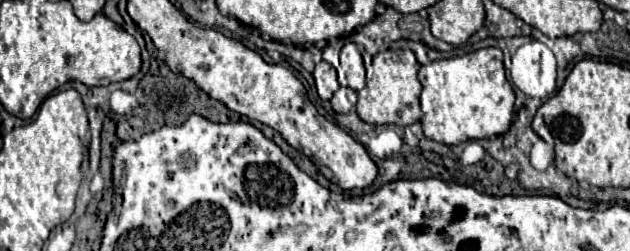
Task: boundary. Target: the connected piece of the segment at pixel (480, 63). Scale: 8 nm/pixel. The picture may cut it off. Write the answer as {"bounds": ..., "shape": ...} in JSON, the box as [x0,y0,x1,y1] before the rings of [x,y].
{"bounds":[418,48,516,146],"shape":[[[482,48],[464,56],[434,60],[420,68],[418,78],[422,84],[420,102],[424,112],[422,128],[426,138],[454,146],[468,140],[482,140],[508,132],[514,116],[516,94],[506,80],[500,48]]]}

